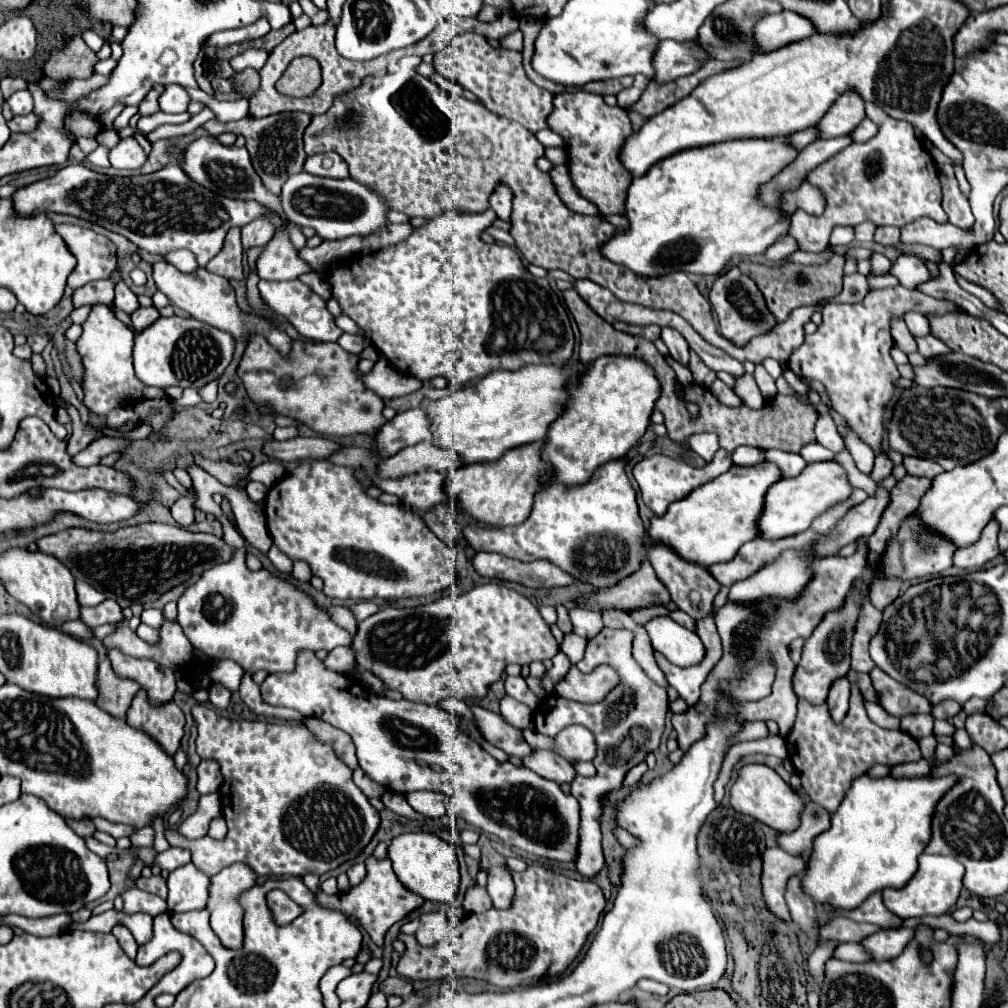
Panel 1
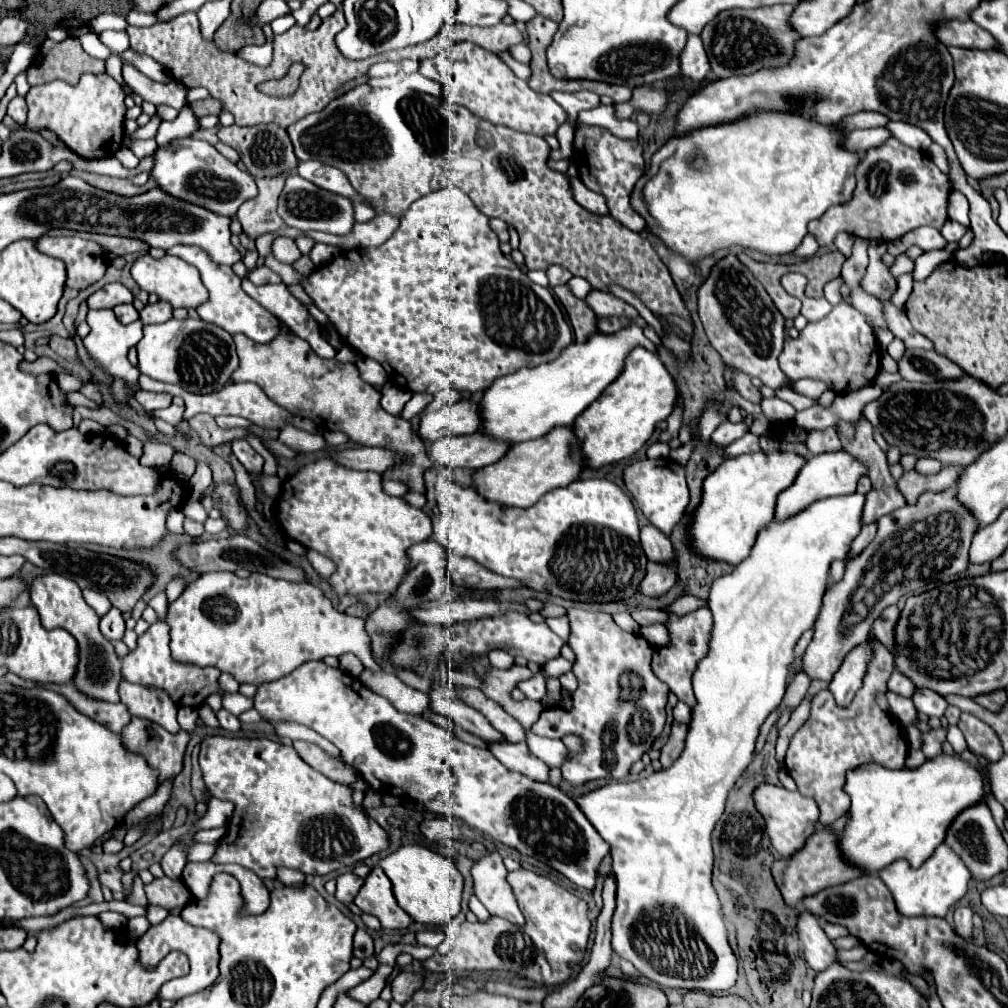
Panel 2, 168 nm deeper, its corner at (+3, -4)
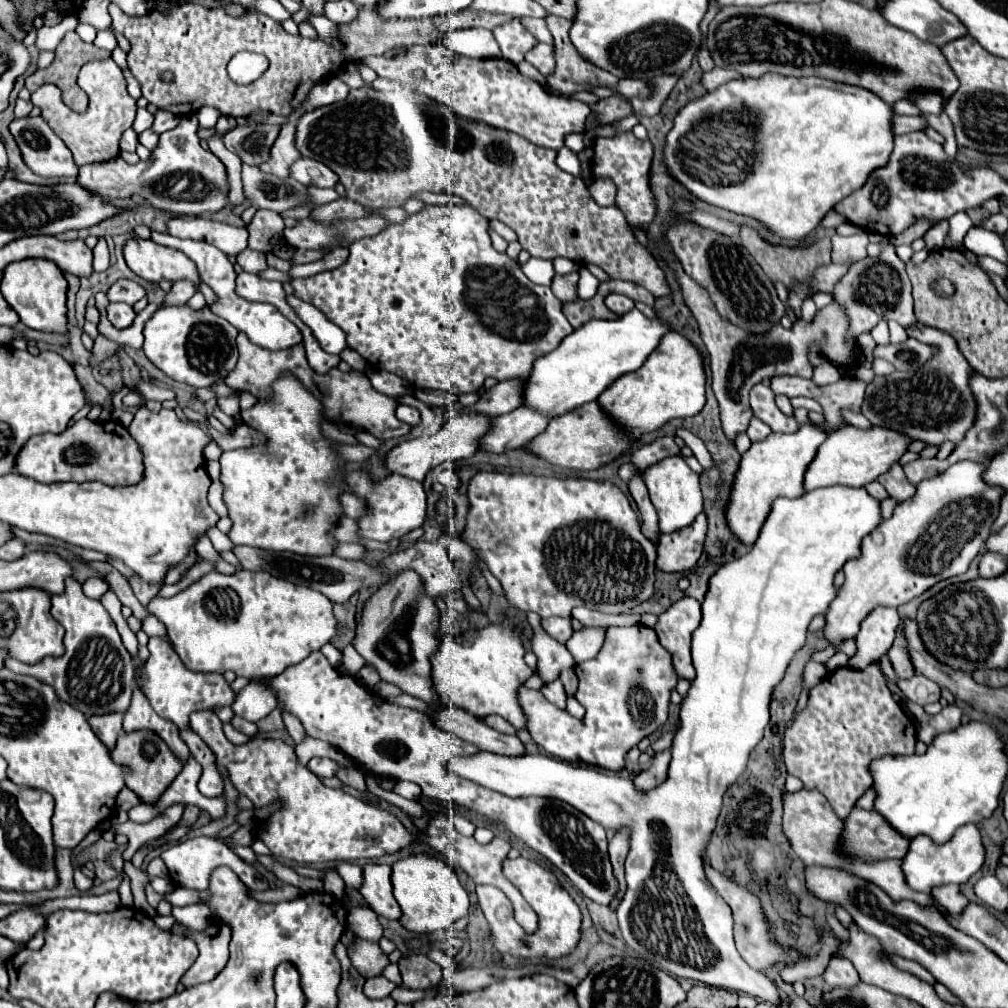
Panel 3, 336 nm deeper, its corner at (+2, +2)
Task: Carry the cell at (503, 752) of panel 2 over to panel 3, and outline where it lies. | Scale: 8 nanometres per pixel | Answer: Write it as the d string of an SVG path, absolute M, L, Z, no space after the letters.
M447 706L447 708L437 708L437 712L431 716L435 720L435 724L451 734L455 734L457 738L475 744L479 750L491 752L491 754L499 754L499 756L523 756L525 746L517 736L507 736L501 734L493 728L489 728L487 724L479 722L479 718L471 716L465 710L459 710L455 706Z

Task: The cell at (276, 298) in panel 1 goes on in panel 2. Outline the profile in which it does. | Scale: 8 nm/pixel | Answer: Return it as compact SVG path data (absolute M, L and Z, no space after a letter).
M248 278L242 280L242 290L260 302L268 312L282 320L296 336L304 338L320 358L334 358L336 350L322 338L320 324L308 314L308 310L288 292L286 284L254 286Z

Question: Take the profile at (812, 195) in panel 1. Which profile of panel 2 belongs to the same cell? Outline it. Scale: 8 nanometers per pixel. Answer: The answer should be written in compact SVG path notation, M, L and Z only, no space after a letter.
M762 110L762 112L746 114L744 118L738 118L736 122L724 122L720 126L706 126L706 128L688 132L684 136L672 136L660 150L654 152L650 170L638 180L638 184L634 188L634 192L642 192L646 204L640 200L640 196L634 196L632 198L632 206L646 218L650 232L654 232L672 252L686 256L690 262L702 260L702 258L710 256L714 250L730 248L730 246L752 248L752 250L764 252L764 254L788 254L788 252L794 252L800 246L802 238L808 234L808 222L810 220L820 218L830 206L844 204L844 202L848 202L848 198L852 198L852 192L856 188L854 172L856 172L856 162L860 162L860 154L844 148L846 134L848 134L848 130L840 128L838 124L820 124L816 120L804 118L798 110L792 110L792 112Z

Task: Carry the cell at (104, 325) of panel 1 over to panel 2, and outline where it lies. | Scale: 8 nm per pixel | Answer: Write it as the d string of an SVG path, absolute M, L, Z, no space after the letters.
M88 310L88 316L86 316L86 322L88 322L88 326L90 326L90 334L84 338L84 346L86 346L86 350L90 352L90 356L92 356L92 360L106 372L106 374L110 374L112 378L120 378L120 380L124 380L124 382L128 382L128 384L134 384L134 382L138 382L138 368L134 368L132 364L130 364L130 360L128 360L128 350L132 348L132 346L136 346L138 344L138 340L142 338L142 322L140 320L136 320L136 322L132 322L132 324L128 324L128 326L122 326L118 320L116 320L116 316L114 316L114 312L112 310Z

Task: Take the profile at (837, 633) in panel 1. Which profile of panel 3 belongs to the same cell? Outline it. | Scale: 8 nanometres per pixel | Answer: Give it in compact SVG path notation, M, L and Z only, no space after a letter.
M963 460L953 464L945 474L939 474L935 478L923 480L917 484L917 492L913 498L901 502L895 506L893 516L883 520L871 534L867 534L861 540L861 554L857 558L851 558L845 566L845 582L841 588L837 588L837 598L831 602L827 614L825 614L825 640L829 646L839 648L845 640L855 638L859 632L859 624L873 612L877 606L885 608L897 608L919 594L923 594L933 584L963 574L971 560L979 554L981 544L989 538L989 528L999 512L999 498L1001 488L989 488L981 480L981 472L985 470L985 464L977 464L971 460Z

